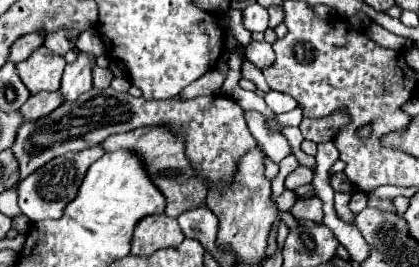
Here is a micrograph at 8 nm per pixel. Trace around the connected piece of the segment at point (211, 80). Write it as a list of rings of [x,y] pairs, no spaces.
[[[218,69],[208,71],[204,77],[200,77],[196,83],[190,83],[186,89],[182,89],[182,93],[178,93],[180,99],[192,99],[198,95],[210,95],[210,93],[218,93],[222,83],[224,83],[224,75]]]

